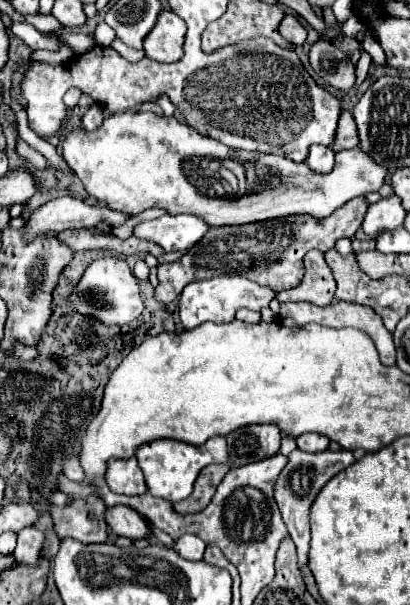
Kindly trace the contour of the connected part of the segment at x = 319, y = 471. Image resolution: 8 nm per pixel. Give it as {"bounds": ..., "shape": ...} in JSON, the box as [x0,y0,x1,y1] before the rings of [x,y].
{"bounds":[275,449,355,567],"shape":[[[295,449],[289,457],[287,457],[287,465],[283,467],[283,471],[279,473],[277,477],[277,483],[275,483],[275,503],[283,515],[283,521],[289,529],[289,535],[291,539],[295,541],[297,545],[297,565],[303,567],[307,565],[307,555],[309,555],[309,511],[311,511],[311,505],[317,497],[317,493],[321,491],[321,487],[325,487],[325,483],[337,475],[339,471],[343,471],[345,467],[349,467],[355,457],[351,451],[345,451],[345,449],[339,449],[339,451],[321,451],[321,453],[307,453],[307,451],[301,451],[301,449]]]}

